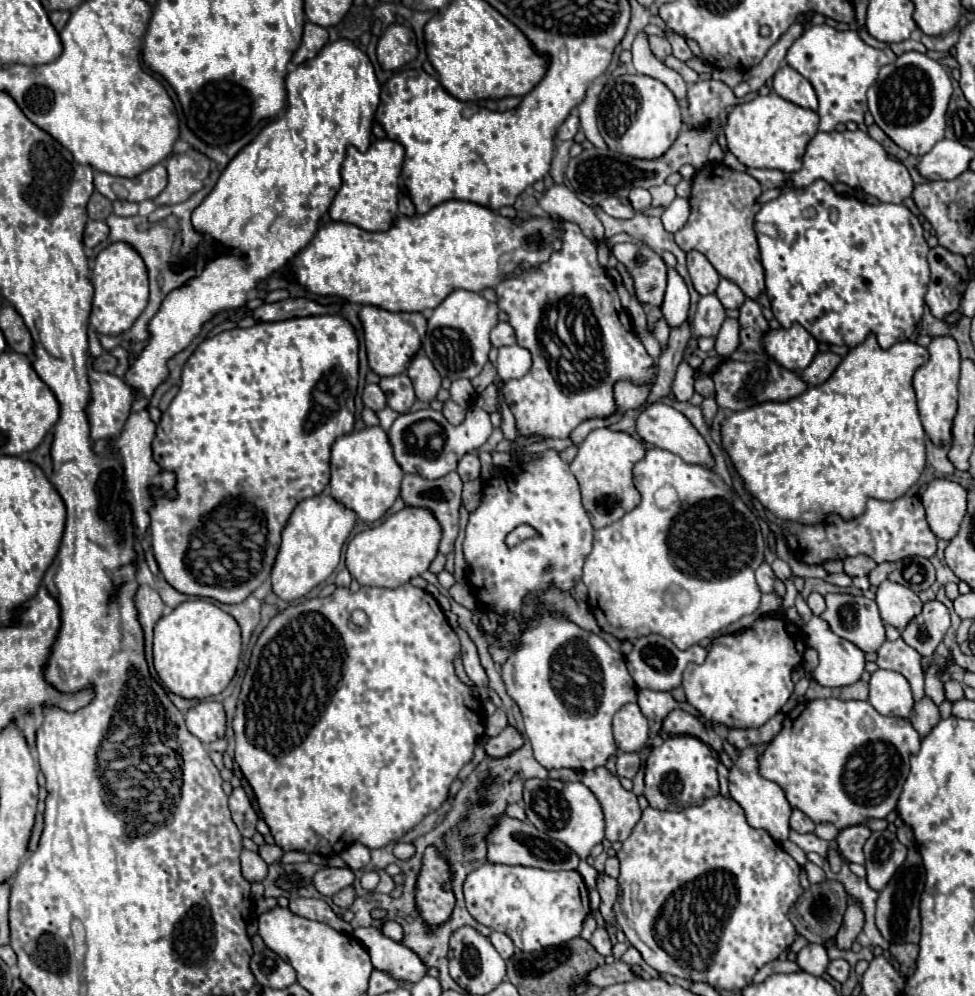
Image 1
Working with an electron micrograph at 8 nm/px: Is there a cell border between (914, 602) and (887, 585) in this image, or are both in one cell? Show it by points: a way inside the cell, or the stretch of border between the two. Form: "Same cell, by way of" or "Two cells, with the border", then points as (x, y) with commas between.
Same cell, by way of (902, 594)

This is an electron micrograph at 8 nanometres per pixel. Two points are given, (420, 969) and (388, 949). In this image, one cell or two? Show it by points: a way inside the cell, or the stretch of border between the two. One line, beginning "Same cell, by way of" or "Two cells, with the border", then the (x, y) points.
Same cell, by way of (404, 961)

